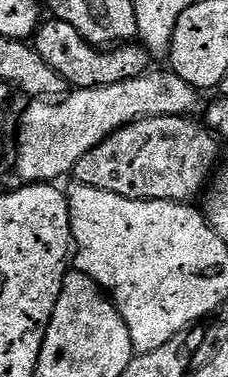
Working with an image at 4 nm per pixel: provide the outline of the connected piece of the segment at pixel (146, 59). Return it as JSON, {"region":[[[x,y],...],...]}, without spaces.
{"region":[[[47,18],[36,28],[33,37],[33,46],[49,66],[61,78],[65,78],[72,89],[96,88],[102,84],[113,82],[125,82],[129,78],[142,76],[152,67],[152,57],[146,48],[135,42],[128,42],[104,50],[102,47],[93,45],[84,38],[69,22],[61,22],[54,18]]]}

